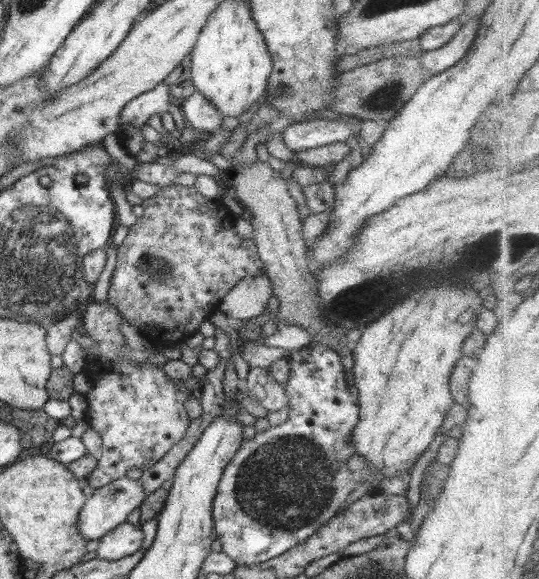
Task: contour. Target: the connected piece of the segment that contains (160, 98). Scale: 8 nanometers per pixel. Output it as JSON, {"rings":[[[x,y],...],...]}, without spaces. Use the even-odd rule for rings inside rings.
{"rings":[[[162,82],[155,89],[142,93],[133,101],[126,103],[120,113],[120,127],[118,129],[122,139],[126,141],[129,137],[126,129],[128,125],[141,130],[151,115],[162,116],[167,113],[171,102],[169,88]]]}

